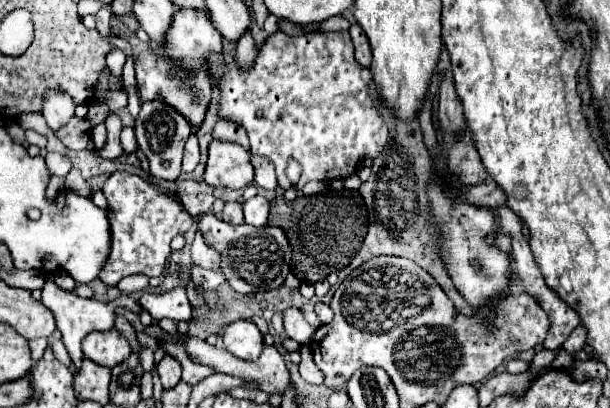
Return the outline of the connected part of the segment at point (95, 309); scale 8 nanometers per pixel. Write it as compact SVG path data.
M47 275L42 287L42 303L52 309L54 317L56 317L56 325L58 329L62 331L62 341L72 357L72 363L74 363L74 369L78 369L80 361L82 361L82 341L86 339L86 333L94 333L94 331L108 331L112 329L114 325L114 307L104 307L102 303L98 303L96 299L84 299L84 297L78 297L76 293L72 291L64 291L60 289L55 283L55 275Z

